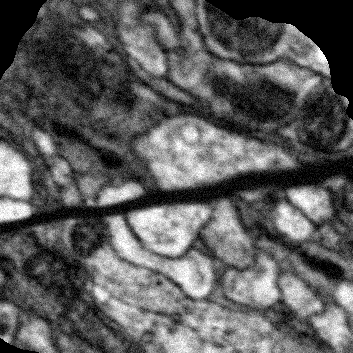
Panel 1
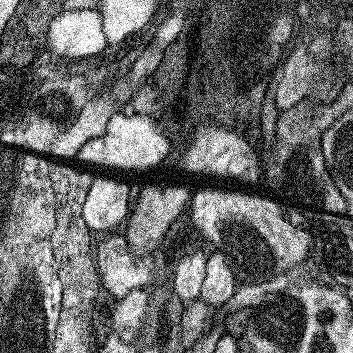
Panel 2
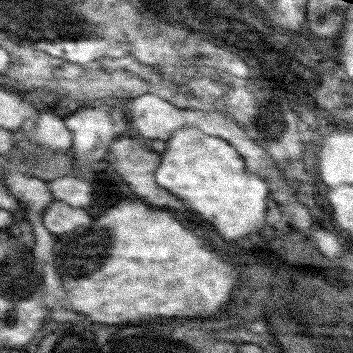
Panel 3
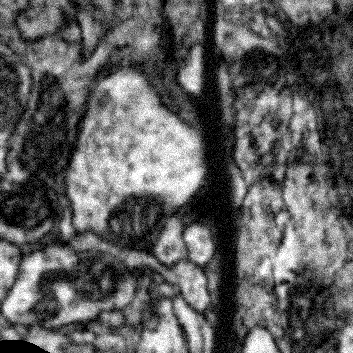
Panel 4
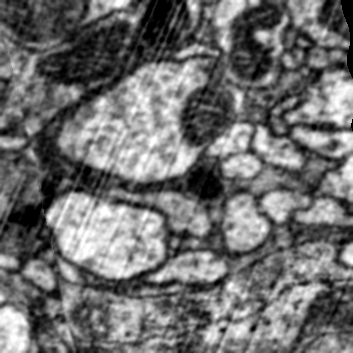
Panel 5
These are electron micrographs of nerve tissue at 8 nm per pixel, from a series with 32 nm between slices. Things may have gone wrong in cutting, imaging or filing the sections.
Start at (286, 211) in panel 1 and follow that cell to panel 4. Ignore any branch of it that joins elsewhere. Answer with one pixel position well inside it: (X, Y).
(198, 241)

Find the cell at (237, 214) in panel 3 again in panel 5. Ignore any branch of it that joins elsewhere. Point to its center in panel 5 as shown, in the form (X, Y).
(115, 240)

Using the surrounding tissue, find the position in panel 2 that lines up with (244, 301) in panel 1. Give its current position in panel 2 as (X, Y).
(102, 265)

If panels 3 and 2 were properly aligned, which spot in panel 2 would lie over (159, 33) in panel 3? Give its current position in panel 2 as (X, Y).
(22, 212)

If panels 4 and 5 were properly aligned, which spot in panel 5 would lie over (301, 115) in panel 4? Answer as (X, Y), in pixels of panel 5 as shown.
(147, 350)

